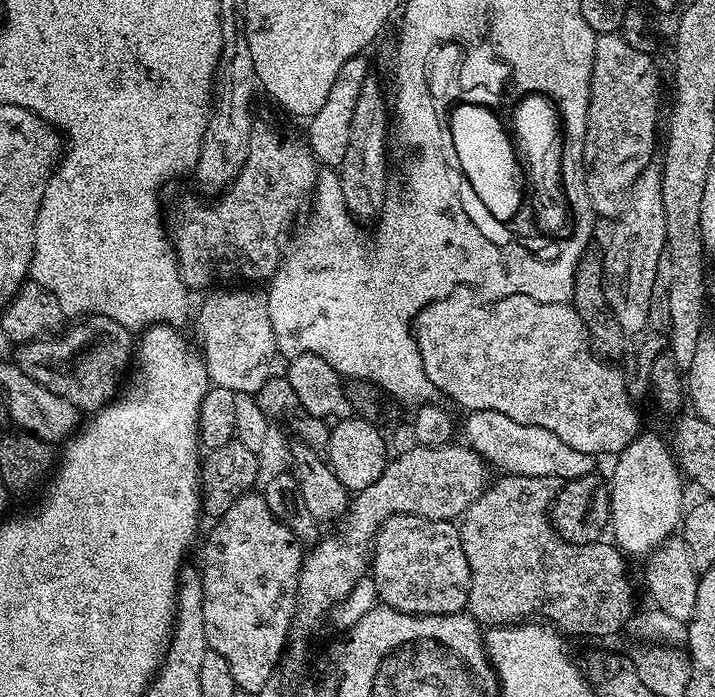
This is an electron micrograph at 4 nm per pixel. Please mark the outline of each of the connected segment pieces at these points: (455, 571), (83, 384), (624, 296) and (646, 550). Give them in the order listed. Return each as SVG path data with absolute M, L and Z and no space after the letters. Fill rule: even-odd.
M394 514L386 518L386 522L380 531L376 533L374 541L374 551L370 556L370 577L377 587L379 603L386 608L393 608L406 614L415 616L449 616L455 612L464 612L468 607L468 595L470 594L470 566L466 562L466 550L462 550L462 538L460 537L459 527L451 520L431 520L422 518L414 514Z
M93 316L87 322L73 324L76 324L73 328L65 327L59 333L60 340L41 338L23 345L18 352L18 363L46 390L66 398L78 410L95 414L117 395L120 375L127 368L129 371L134 356L134 336L126 326L105 316Z
M650 166L642 170L638 182L632 188L632 195L628 197L612 233L608 236L608 245L602 251L604 261L604 289L610 310L618 322L622 322L622 330L629 334L640 332L648 324L648 315L652 312L652 295L658 292L656 279L661 260L664 259L666 246L666 206L662 204L662 178L663 171L659 167Z
M641 431L615 457L616 465L610 476L612 493L612 515L610 532L614 543L621 552L629 557L647 557L656 547L673 535L681 527L686 503L684 504L685 477L670 447L656 432Z

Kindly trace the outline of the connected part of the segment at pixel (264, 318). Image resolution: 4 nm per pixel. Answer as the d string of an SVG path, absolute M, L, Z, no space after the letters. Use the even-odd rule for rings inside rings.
M241 287L217 289L209 293L210 296L203 302L198 312L202 359L213 385L230 389L234 393L255 395L271 376L270 368L276 356L278 357L279 348L270 319L267 293L261 289L238 288Z

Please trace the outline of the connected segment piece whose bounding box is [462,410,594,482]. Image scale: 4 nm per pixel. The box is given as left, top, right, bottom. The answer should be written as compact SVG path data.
M498 410L468 412L465 417L464 424L462 420L462 434L464 432L468 438L469 447L475 449L493 469L501 468L501 473L510 476L557 476L566 482L593 475L594 458L590 454L568 446L558 434L542 430L542 426L514 422L514 418L498 414Z

